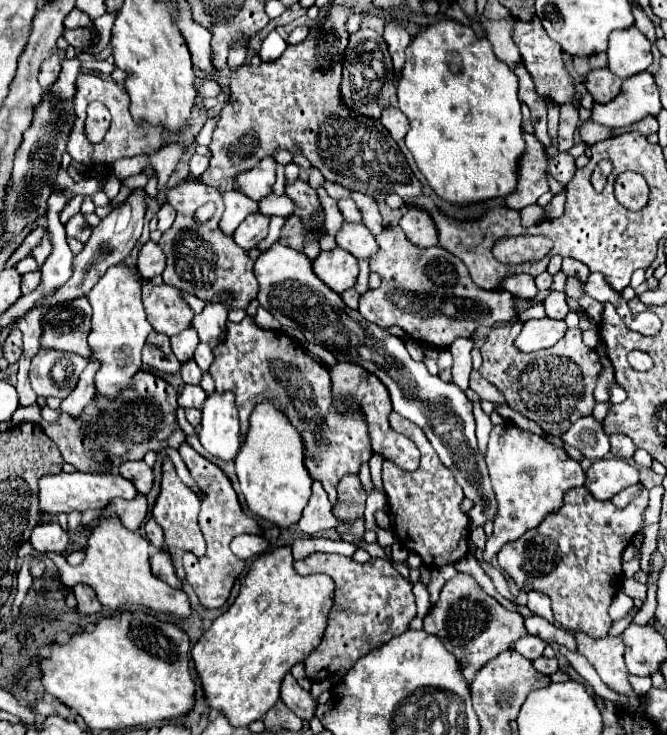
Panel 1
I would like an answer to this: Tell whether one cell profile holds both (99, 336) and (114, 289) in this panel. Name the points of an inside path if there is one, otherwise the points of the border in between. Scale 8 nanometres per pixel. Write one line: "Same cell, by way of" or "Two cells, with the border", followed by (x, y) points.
Same cell, by way of (112, 316)

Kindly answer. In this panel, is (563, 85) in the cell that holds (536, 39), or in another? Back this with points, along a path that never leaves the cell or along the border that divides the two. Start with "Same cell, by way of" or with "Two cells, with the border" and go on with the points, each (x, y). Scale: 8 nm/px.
Same cell, by way of (552, 61)

